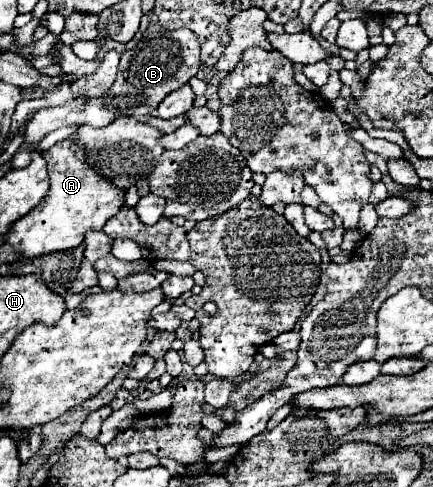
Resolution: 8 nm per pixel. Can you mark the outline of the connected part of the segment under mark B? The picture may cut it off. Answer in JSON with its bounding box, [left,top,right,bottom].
[24,29,200,145]

